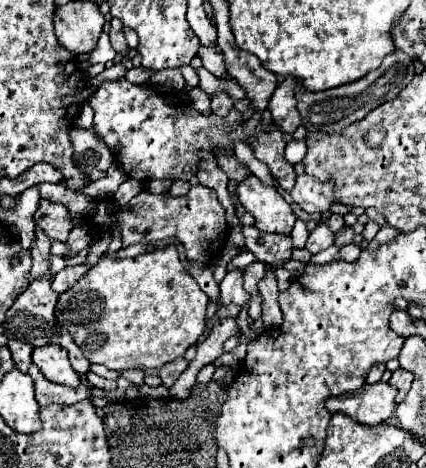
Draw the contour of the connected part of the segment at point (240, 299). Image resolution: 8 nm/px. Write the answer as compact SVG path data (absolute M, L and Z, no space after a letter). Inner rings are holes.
M231 270L225 274L221 286L221 302L223 306L227 304L247 304L249 302L249 294L243 290L243 270Z

